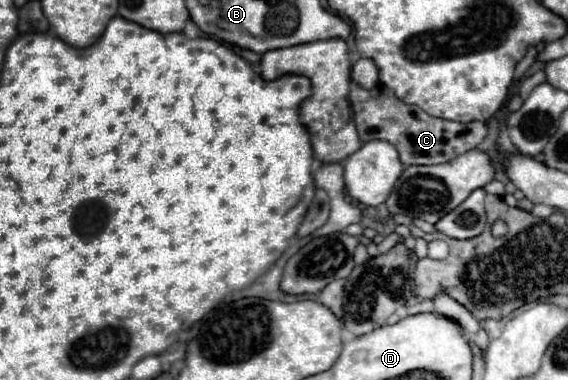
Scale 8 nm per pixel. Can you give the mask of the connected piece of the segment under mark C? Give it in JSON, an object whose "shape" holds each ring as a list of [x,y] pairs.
{"shape":[[[351,82],[349,98],[351,98],[353,112],[355,112],[355,124],[357,124],[361,142],[369,142],[375,138],[393,142],[405,166],[449,162],[457,158],[457,154],[465,154],[467,150],[477,148],[487,136],[487,122],[475,120],[475,122],[461,124],[461,122],[449,122],[443,118],[433,118],[425,114],[425,110],[421,110],[419,106],[409,106],[401,102],[393,94],[393,90],[389,90],[383,84],[377,84],[375,90],[373,88],[367,90],[359,86],[357,82]]]}

